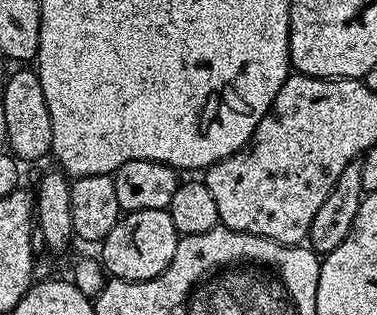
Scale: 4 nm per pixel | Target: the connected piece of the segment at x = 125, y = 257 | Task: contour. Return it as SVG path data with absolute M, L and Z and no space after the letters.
M136 209L133 213L124 213L110 235L104 237L98 257L115 280L149 281L166 271L180 239L167 209Z

